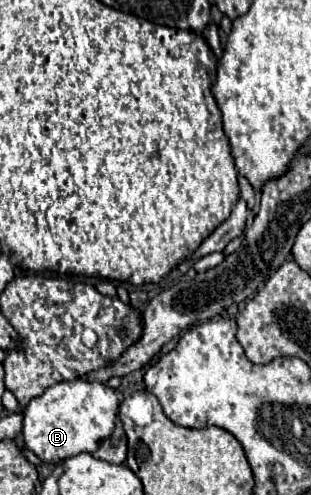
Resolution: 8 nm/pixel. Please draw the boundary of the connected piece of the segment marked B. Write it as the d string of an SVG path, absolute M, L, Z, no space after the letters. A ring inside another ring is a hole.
M74 378L50 386L44 394L32 398L24 410L24 444L44 462L62 462L82 452L94 452L100 446L100 440L106 440L112 434L118 420L118 406L118 390L96 380Z

